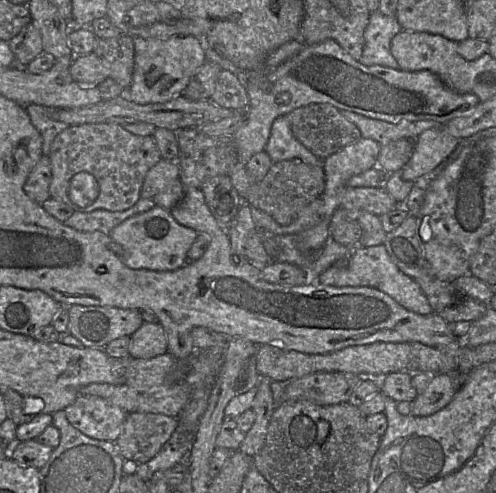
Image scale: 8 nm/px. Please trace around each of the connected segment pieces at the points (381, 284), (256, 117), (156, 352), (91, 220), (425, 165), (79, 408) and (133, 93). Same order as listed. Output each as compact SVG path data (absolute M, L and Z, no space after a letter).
M384 244L364 247L357 245L351 251L349 264L344 268L332 266L319 275L317 280L328 286L358 287L367 286L376 288L392 297L401 306L418 314L431 314L433 309L419 284L404 274L391 260Z
M332 39L304 45L274 68L266 68L264 64L259 70L241 73L241 82L248 94L249 105L245 120L232 139L237 160L245 165L254 154L265 151L276 118L309 104L330 104L339 110L393 124L419 120L446 124L467 114L480 103L476 95L448 88L438 76L427 70L410 72L380 65L365 66Z
M145 322L131 335L129 355L132 358L150 359L168 352L167 335L163 326Z
M140 198L132 207L120 212L112 212L101 209L87 213L75 211L73 215L71 215L63 223L66 226L81 232L100 231L104 234L110 234L116 226L123 223L125 220L132 216L146 212L155 205L156 204L152 199Z
M442 127L423 131L415 139L413 154L401 170L401 177L414 182L443 165L459 147L459 142Z
M80 395L63 411L65 412L66 418L70 424L81 433L97 440L104 440L113 443L120 434L121 427L127 414L130 414L101 397L90 395Z
M172 36L167 39L132 37L134 71L125 96L137 104L163 103L183 94L191 77L207 60L199 38L195 36Z

